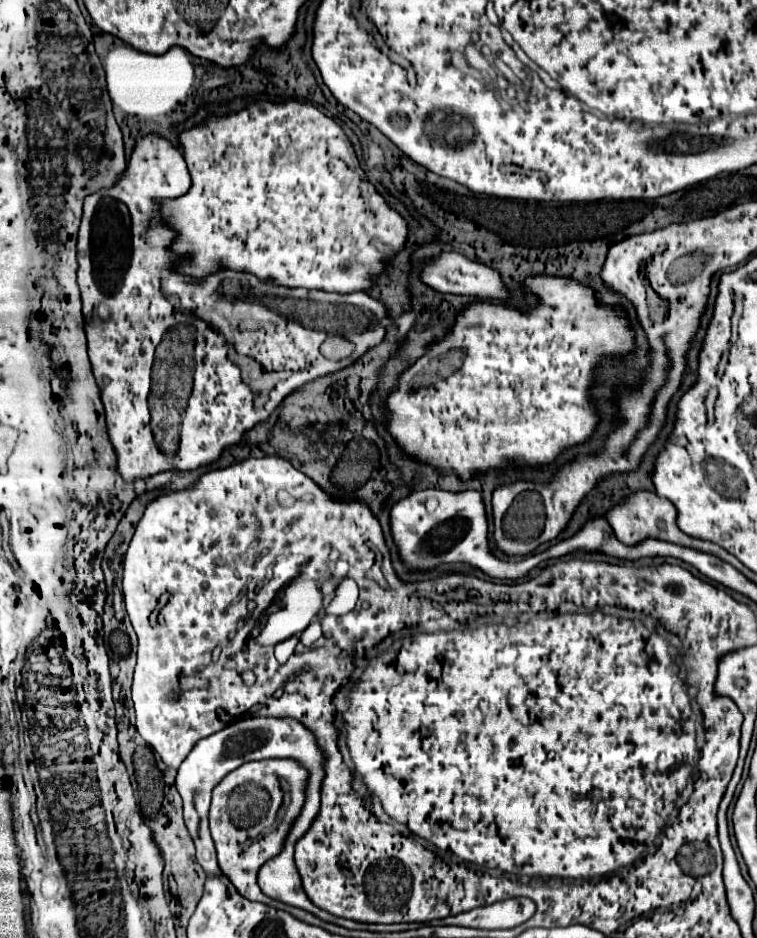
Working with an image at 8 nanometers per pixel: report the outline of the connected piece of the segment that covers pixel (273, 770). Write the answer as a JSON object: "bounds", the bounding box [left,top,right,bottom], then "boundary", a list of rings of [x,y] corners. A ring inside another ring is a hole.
{"bounds":[209,760,305,908],"boundary":[[[259,760],[243,764],[237,770],[229,772],[213,788],[209,810],[211,836],[215,848],[221,848],[219,854],[233,854],[227,856],[231,860],[225,860],[223,864],[219,860],[219,866],[223,866],[225,876],[233,882],[241,896],[269,904],[273,908],[287,908],[285,904],[275,902],[261,892],[261,888],[257,886],[257,870],[273,856],[269,848],[277,848],[277,852],[281,850],[285,834],[299,814],[305,780],[305,768],[301,768],[293,760]]]}

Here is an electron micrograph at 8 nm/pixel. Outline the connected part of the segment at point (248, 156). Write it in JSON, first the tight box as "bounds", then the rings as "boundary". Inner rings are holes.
{"bounds":[159,100,409,294],"boundary":[[[257,100],[249,102],[239,112],[229,112],[225,116],[207,116],[203,122],[195,124],[193,128],[179,134],[179,148],[183,152],[183,158],[187,162],[189,174],[191,174],[191,188],[187,194],[179,198],[167,198],[159,204],[159,218],[161,222],[173,230],[177,236],[173,238],[169,252],[173,254],[175,270],[183,276],[193,278],[193,282],[203,282],[207,276],[219,272],[219,270],[233,270],[233,272],[249,272],[257,276],[261,282],[269,282],[273,286],[287,286],[287,288],[307,288],[307,290],[325,290],[325,292],[337,292],[337,294],[349,294],[359,290],[371,290],[379,276],[387,272],[389,262],[395,254],[405,250],[407,238],[409,238],[409,224],[405,218],[391,208],[391,204],[373,188],[373,184],[367,180],[367,174],[363,172],[355,148],[349,142],[343,128],[319,112],[317,106],[301,102],[301,100],[287,100],[287,102],[271,102],[271,100]]]}

